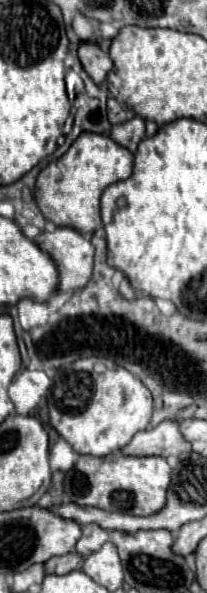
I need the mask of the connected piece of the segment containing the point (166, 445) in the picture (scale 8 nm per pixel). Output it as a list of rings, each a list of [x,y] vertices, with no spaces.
[[[164,420],[156,428],[136,432],[130,444],[122,450],[128,456],[170,456],[188,448],[176,420]]]

